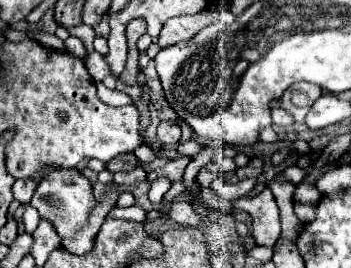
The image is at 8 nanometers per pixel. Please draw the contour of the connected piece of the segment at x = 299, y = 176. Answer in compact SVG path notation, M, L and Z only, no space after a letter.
M292 165L292 167L286 167L284 169L284 175L290 179L290 183L298 185L300 181L304 181L308 177L308 171L306 169L300 169L298 165Z

